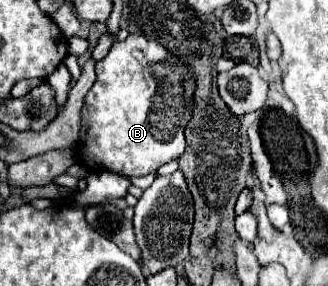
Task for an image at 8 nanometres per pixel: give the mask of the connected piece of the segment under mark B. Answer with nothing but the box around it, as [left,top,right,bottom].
[81,34,195,176]

